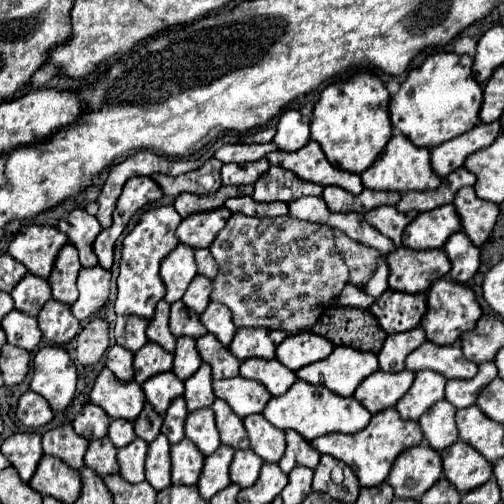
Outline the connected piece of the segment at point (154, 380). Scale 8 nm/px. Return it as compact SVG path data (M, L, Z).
M162 372L158 376L152 376L142 386L146 400L154 406L154 410L164 416L170 402L184 394L184 382L180 382L174 372Z

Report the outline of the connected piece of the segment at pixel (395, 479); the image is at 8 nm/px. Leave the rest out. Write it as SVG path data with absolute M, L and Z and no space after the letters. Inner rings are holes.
M414 446L406 452L402 452L396 462L392 464L390 476L388 476L388 484L394 488L394 496L396 498L412 498L418 500L442 474L442 458L440 454L430 448L430 446Z

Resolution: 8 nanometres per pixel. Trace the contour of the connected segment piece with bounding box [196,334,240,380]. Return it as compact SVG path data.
M214 334L200 336L200 338L196 340L196 348L198 348L202 360L212 366L212 378L214 378L214 380L238 376L240 362L236 360L236 356L232 356L232 352L230 352L228 348L224 348L224 346L216 340Z

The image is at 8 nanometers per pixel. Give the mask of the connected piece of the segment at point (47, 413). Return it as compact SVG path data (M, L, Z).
M28 390L18 400L16 416L24 426L40 428L40 426L44 426L44 424L48 424L52 420L52 410L50 410L48 402L40 394Z

